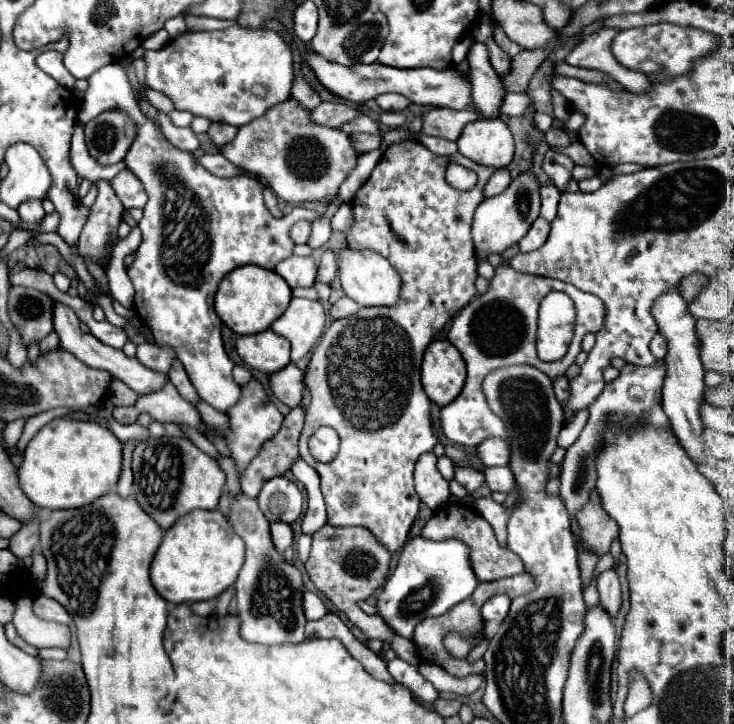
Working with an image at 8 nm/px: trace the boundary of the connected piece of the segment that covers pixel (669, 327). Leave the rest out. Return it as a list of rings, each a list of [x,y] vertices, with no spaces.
[[[679,287],[677,291],[667,291],[665,295],[661,295],[661,299],[657,299],[657,303],[653,303],[653,319],[657,319],[661,337],[667,339],[667,355],[665,355],[667,375],[665,375],[665,385],[663,385],[663,409],[669,415],[669,421],[673,425],[673,431],[681,447],[685,447],[687,455],[695,463],[701,463],[703,425],[699,419],[699,405],[705,391],[705,385],[703,385],[705,371],[699,361],[699,339],[695,333],[695,321],[689,315],[689,303],[683,299]]]

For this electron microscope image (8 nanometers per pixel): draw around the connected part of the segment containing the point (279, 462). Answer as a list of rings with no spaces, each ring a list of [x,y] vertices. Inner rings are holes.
[[[303,405],[293,407],[285,415],[281,429],[269,441],[263,443],[257,457],[245,467],[241,475],[241,491],[245,495],[255,499],[265,481],[283,475],[291,467],[291,463],[299,457],[297,441],[303,429],[303,419],[305,407]]]

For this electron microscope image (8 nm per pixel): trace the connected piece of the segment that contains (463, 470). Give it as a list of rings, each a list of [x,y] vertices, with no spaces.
[[[457,467],[455,469],[455,479],[467,489],[467,493],[477,491],[485,483],[485,475],[473,467]]]

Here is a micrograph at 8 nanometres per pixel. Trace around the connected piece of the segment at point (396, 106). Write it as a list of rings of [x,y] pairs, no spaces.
[[[383,93],[383,95],[375,97],[375,101],[379,103],[379,107],[383,111],[403,111],[411,105],[409,99],[405,99],[403,95],[397,95],[397,93]]]

